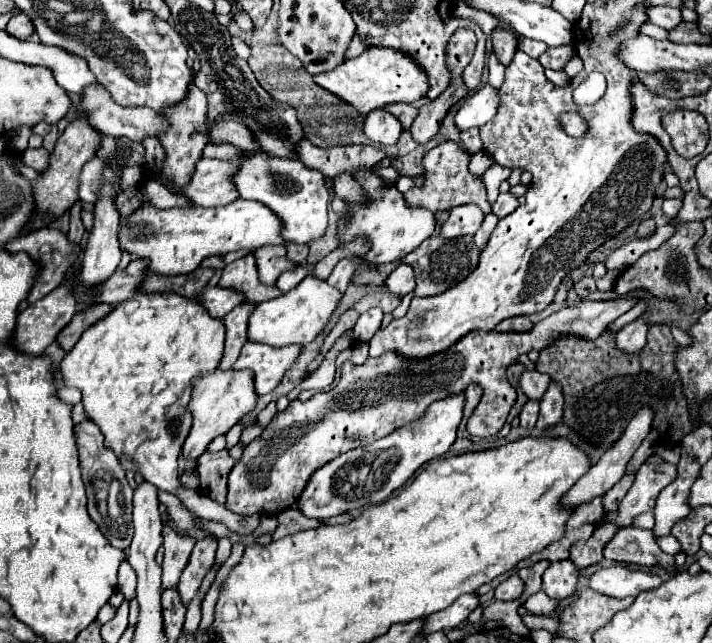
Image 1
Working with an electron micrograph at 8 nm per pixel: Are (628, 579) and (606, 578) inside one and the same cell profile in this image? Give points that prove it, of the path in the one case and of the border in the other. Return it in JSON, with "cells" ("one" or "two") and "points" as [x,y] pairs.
{"cells":"one","points":[[624,584]]}

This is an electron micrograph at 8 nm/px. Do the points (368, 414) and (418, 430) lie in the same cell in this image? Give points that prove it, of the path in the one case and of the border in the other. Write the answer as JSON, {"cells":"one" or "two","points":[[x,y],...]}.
{"cells":"two","points":[[351,450],[357,447],[366,447],[373,443],[373,441],[386,437],[395,429],[416,421],[425,413],[429,405],[443,399]]}

